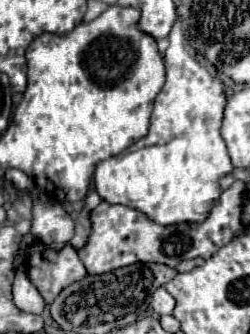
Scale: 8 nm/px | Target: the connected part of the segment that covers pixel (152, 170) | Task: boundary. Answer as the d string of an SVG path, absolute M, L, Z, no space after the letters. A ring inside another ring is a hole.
M176 19L172 31L168 35L170 47L164 53L166 61L166 83L154 101L154 111L150 115L150 133L138 141L138 145L130 147L128 151L104 159L96 165L94 183L98 195L108 203L122 203L136 211L142 211L150 221L160 225L174 225L174 223L200 223L208 217L210 209L220 199L220 185L218 181L224 175L232 173L230 155L226 151L224 139L220 135L220 125L224 117L224 107L228 103L226 85L210 75L186 47L182 35L182 21Z

